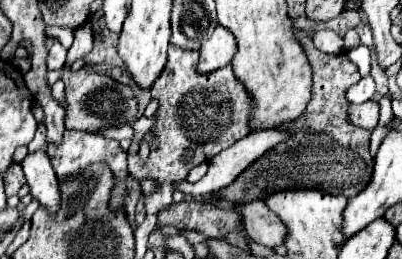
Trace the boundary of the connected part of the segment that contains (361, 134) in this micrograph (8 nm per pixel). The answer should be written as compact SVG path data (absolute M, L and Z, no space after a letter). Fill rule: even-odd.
M293 29L293 35L301 43L313 69L313 97L295 123L285 123L279 127L281 131L289 133L287 141L279 143L257 161L253 161L229 187L213 193L209 201L215 205L239 207L255 199L265 199L275 191L287 189L321 189L329 195L343 195L347 199L353 199L371 181L371 171L375 165L369 153L371 133L347 123L347 107L351 103L345 95L347 89L361 79L357 65L345 55L345 51L327 55L315 49L307 33L301 29Z

